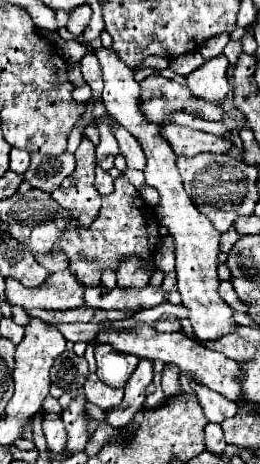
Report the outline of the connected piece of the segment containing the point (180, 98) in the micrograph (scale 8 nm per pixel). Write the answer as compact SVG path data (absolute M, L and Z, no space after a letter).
M151 75L145 81L141 81L141 111L149 121L163 127L169 115L185 107L193 109L195 113L201 113L207 121L221 121L223 117L221 105L207 105L201 99L197 101L191 95L189 87L183 87L177 81L165 79L161 75Z

